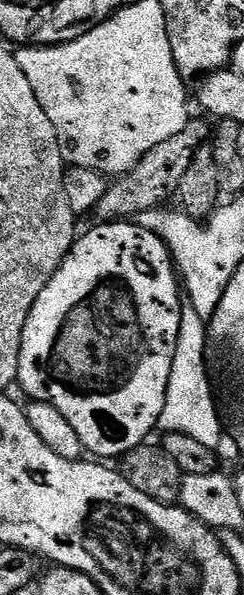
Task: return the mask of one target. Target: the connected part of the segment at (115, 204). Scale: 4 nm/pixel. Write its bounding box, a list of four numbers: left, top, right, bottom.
[93,116,212,222]

